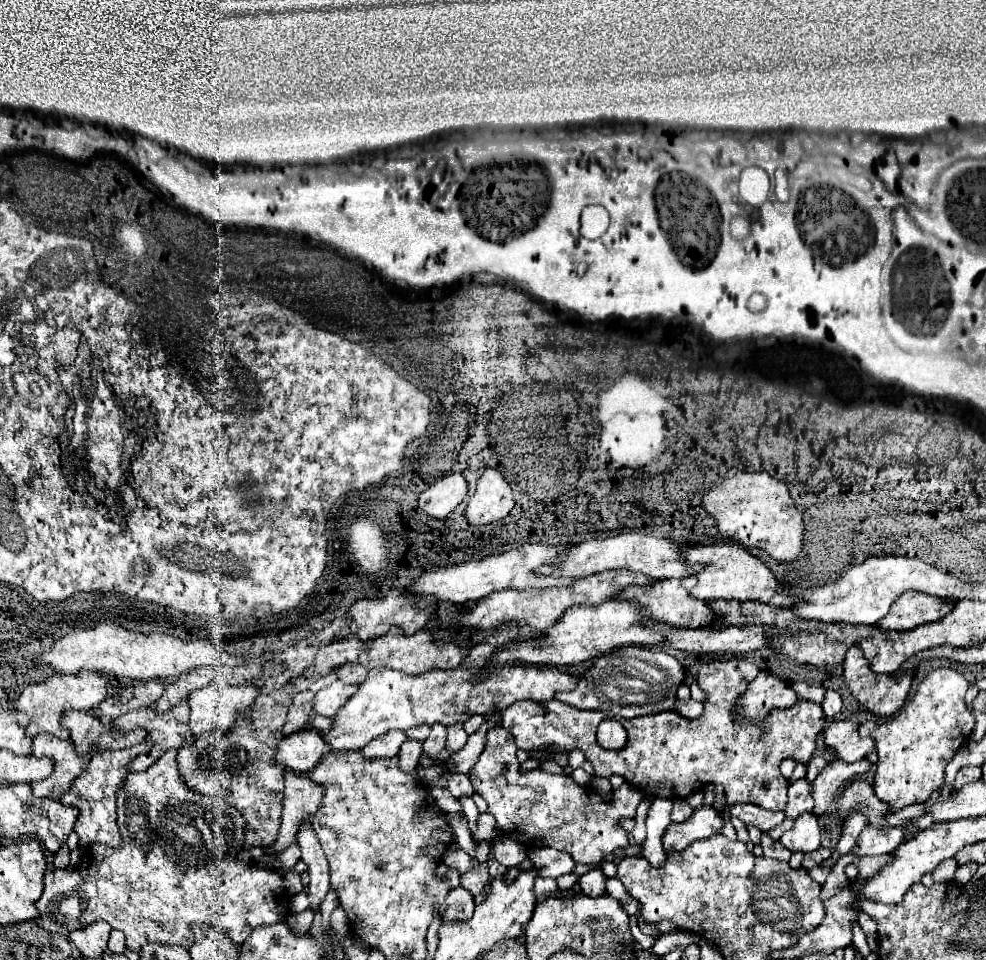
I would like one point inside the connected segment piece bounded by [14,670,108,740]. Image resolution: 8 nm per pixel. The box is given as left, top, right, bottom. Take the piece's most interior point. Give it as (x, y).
(43, 702)

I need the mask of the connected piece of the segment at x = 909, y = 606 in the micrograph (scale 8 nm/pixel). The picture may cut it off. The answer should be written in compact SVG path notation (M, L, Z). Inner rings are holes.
M904 594L876 626L882 630L914 630L920 624L930 624L944 618L952 608L952 604L944 604L934 596Z

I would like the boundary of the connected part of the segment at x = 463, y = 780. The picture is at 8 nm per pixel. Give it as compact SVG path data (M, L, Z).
M451 774L448 779L448 790L452 786L453 795L461 795L471 797L474 794L474 789L470 779L466 774Z

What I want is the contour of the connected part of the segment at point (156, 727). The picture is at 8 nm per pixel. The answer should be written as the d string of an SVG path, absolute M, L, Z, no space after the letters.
M182 700L178 706L174 706L168 712L156 712L154 708L140 708L126 712L112 720L112 730L118 732L130 732L136 728L146 730L146 740L152 742L152 754L162 754L162 750L182 748L190 742L194 742L194 736L190 734L186 726L186 718L190 714L190 706L186 700Z

